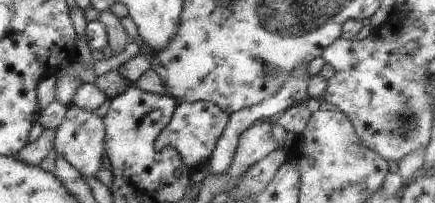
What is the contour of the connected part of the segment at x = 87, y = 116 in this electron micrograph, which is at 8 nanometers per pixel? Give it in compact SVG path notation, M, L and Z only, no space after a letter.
M73 105L67 116L67 122L57 132L55 152L65 154L67 160L75 166L83 175L97 178L97 174L104 169L103 161L107 158L107 118L96 113L97 110L85 110Z

